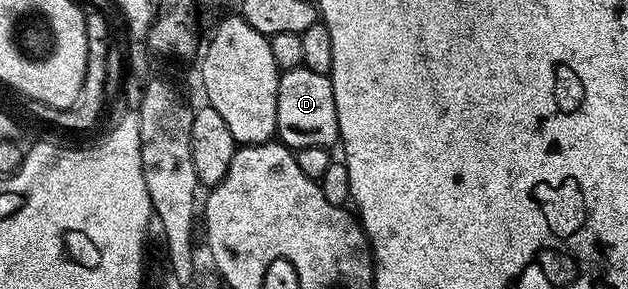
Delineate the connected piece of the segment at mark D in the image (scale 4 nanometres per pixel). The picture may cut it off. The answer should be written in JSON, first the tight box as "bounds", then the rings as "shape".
{"bounds":[276,67,339,150],"shape":[[[305,67],[287,69],[279,76],[276,91],[276,137],[292,150],[304,147],[330,149],[339,144],[338,112],[332,83],[325,73],[308,71]]]}

